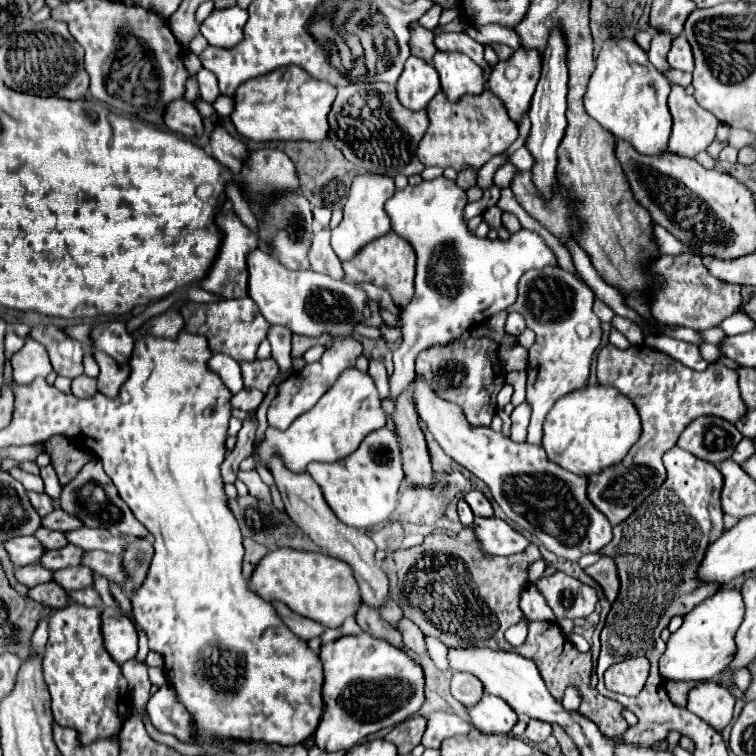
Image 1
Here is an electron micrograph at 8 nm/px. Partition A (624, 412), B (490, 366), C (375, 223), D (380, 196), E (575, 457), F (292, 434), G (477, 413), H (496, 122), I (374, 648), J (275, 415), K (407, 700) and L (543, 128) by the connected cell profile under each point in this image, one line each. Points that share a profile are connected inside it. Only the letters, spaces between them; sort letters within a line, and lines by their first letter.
A E
B G
C D
F
H
I K
J
L

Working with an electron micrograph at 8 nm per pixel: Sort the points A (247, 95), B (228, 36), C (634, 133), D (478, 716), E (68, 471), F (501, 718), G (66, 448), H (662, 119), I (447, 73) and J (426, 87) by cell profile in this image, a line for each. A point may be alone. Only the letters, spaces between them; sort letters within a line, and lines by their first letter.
A
B
C H
D F
E G
I
J

